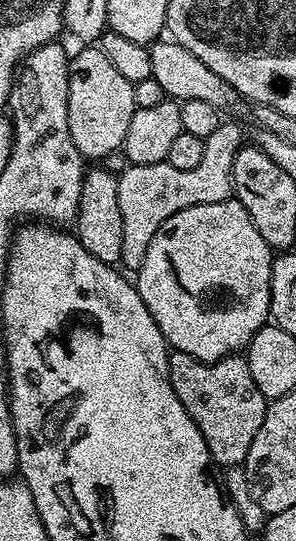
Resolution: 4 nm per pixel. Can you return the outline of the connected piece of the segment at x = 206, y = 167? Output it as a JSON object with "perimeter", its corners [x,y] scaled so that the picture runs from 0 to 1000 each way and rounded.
{"perimeter":[[[757,222],[720,242],[720,250],[693,255],[693,294],[679,294],[679,309],[652,309],[652,316],[598,316],[598,309],[564,303],[561,298],[517,301],[514,305],[432,303],[429,311],[399,322],[395,375],[409,383],[409,490],[419,499],[466,501],[490,479],[490,464],[503,464],[503,449],[517,449],[517,434],[598,390],[611,390],[642,379],[689,379],[693,375],[733,375],[770,370],[787,357],[780,318],[828,255],[821,246],[787,226]]]}

